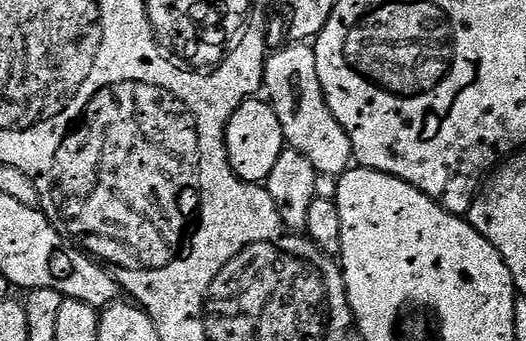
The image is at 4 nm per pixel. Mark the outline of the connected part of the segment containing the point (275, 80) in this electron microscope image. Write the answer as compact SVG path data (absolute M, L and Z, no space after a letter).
M304 42L277 47L264 66L264 88L268 103L274 114L278 114L278 122L282 122L287 147L298 150L298 154L306 154L321 177L343 176L354 160L352 143L348 131L338 122L338 118L334 118L322 94L315 47Z

